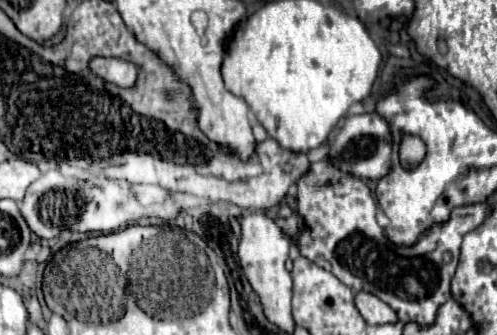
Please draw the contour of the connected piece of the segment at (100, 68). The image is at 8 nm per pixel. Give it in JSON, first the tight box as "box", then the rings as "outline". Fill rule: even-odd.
{"box":[90,56,140,88],"outline":[[[94,56],[90,60],[90,70],[102,80],[108,80],[110,84],[120,84],[120,88],[132,88],[140,72],[140,68],[136,68],[136,64],[128,60],[104,58],[104,56]]]}

